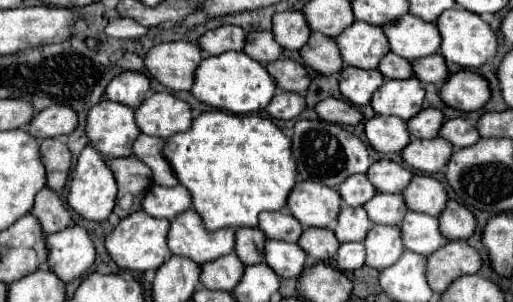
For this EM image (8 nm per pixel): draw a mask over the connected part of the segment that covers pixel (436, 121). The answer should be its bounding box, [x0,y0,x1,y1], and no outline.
[407,108,443,138]

